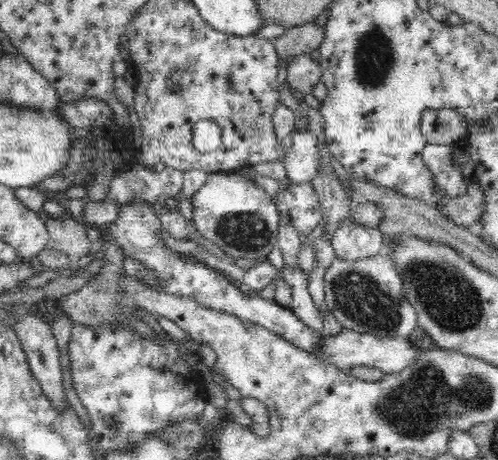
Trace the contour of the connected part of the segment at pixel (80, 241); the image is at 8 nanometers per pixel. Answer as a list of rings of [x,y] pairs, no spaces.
[[[69,215],[60,218],[45,217],[49,240],[47,247],[65,252],[72,263],[89,253],[92,243],[86,235],[86,225]]]

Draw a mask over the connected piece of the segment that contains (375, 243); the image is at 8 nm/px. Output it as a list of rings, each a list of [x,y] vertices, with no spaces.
[[[346,222],[334,232],[331,245],[336,258],[346,261],[357,261],[376,256],[384,251],[384,236],[376,228],[355,226]]]

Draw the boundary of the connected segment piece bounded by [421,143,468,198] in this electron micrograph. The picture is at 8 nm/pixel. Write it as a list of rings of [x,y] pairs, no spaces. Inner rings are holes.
[[[427,143],[421,155],[438,189],[449,198],[462,196],[468,190],[459,168],[453,168],[452,150],[450,145]]]

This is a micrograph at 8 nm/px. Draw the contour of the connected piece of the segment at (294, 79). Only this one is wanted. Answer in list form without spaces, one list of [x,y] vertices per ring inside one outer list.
[[[310,54],[292,56],[287,62],[287,83],[300,93],[310,94],[312,86],[321,79],[321,74],[319,61]]]

